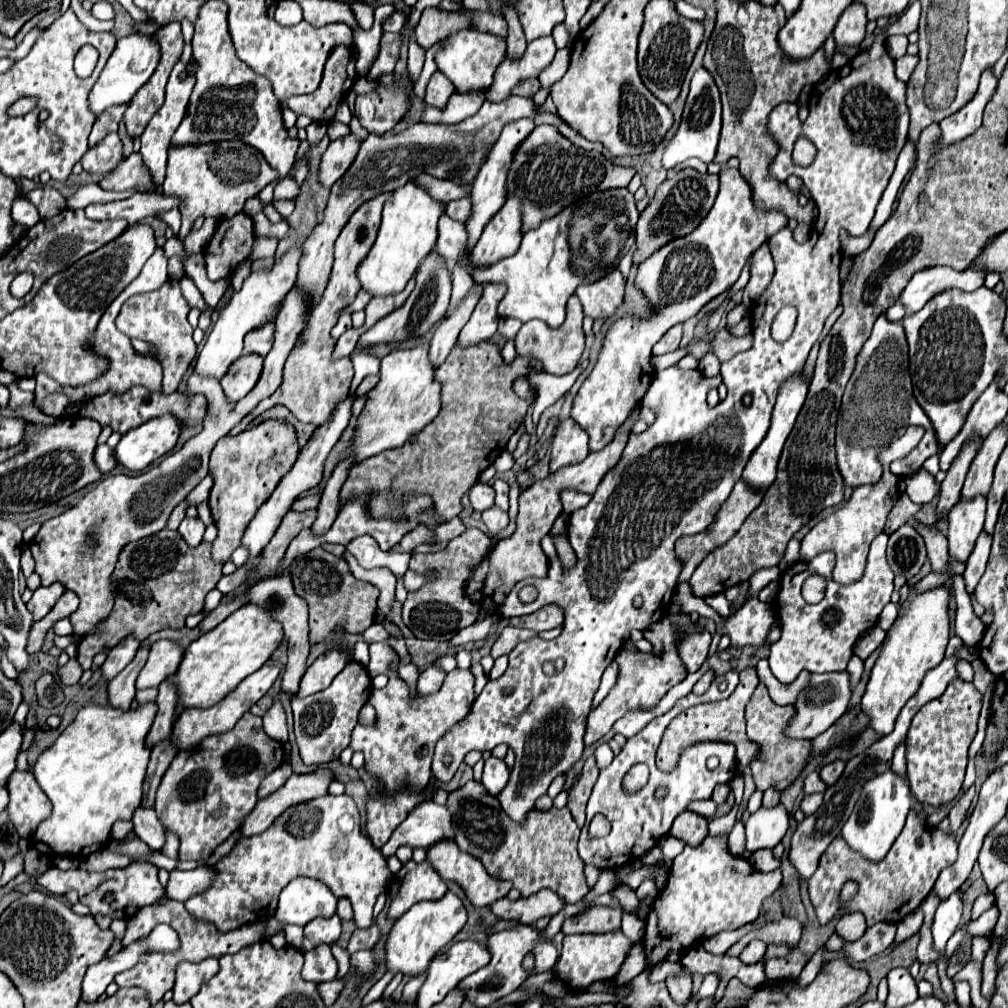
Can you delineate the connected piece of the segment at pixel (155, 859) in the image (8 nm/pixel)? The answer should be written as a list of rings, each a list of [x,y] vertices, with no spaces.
[[[154,853],[150,859],[144,859],[144,861],[150,861],[150,863],[154,863],[156,867],[166,869],[166,871],[172,871],[172,869],[176,867],[176,861],[174,861],[174,859],[168,859],[168,857],[162,855],[162,853]]]

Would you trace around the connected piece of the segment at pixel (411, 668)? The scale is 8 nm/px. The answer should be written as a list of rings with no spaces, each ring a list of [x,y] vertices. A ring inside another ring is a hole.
[[[406,663],[406,665],[400,665],[398,667],[399,676],[408,683],[408,687],[410,687],[410,693],[412,695],[416,695],[416,681],[418,681],[418,675],[420,675],[420,671],[418,671],[418,667],[414,665],[414,663]]]

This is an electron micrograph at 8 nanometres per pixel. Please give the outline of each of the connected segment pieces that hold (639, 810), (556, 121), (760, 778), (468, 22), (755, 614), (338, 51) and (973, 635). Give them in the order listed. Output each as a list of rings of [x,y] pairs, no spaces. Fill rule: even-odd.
[[[728,671],[726,675],[718,675],[714,679],[714,683],[710,685],[710,689],[704,693],[704,695],[694,695],[694,693],[688,693],[686,697],[682,697],[668,713],[664,713],[662,717],[656,717],[652,719],[638,735],[630,737],[626,741],[626,747],[620,751],[620,755],[614,757],[614,761],[600,771],[600,777],[592,789],[592,795],[590,795],[590,801],[588,801],[588,809],[586,809],[586,825],[580,833],[580,841],[578,841],[578,853],[580,857],[584,859],[584,863],[588,865],[594,865],[598,869],[618,869],[622,865],[628,865],[640,857],[644,857],[656,843],[662,835],[666,835],[672,827],[672,821],[692,803],[692,801],[698,801],[698,799],[710,799],[712,797],[712,791],[716,785],[720,783],[730,783],[732,777],[734,777],[734,769],[736,769],[736,757],[734,757],[734,749],[732,745],[728,743],[698,743],[694,745],[692,749],[686,749],[682,753],[682,759],[676,767],[674,773],[666,775],[666,773],[660,773],[654,765],[654,757],[656,757],[656,749],[662,741],[662,735],[666,731],[666,727],[670,725],[670,721],[682,713],[684,709],[692,707],[692,705],[698,705],[698,703],[708,703],[708,701],[722,701],[726,697],[730,697],[730,693],[736,689],[738,685],[738,673],[736,671]],[[726,681],[728,687],[726,691],[720,691],[720,683]],[[712,755],[718,755],[720,757],[720,765],[710,771],[706,767],[706,761],[708,757]],[[634,763],[646,763],[650,767],[650,781],[648,785],[634,793],[634,795],[628,795],[622,791],[622,777],[626,775],[626,771],[634,765]],[[658,787],[668,787],[668,793],[666,797],[662,799],[656,799],[656,789]],[[596,813],[602,813],[608,817],[608,821],[612,823],[612,831],[606,835],[606,837],[600,837],[600,839],[590,839],[588,837],[588,823],[592,821],[592,817]]]
[[[510,95],[500,103],[486,101],[482,109],[460,121],[460,123],[414,123],[408,129],[396,135],[368,135],[362,141],[362,147],[350,165],[350,169],[332,185],[328,205],[324,209],[324,221],[312,229],[308,239],[302,247],[302,263],[298,263],[298,283],[294,287],[306,287],[310,295],[314,295],[314,303],[310,303],[310,311],[316,307],[322,291],[326,289],[326,279],[330,279],[330,267],[334,263],[334,241],[340,235],[342,227],[348,223],[350,215],[366,201],[380,193],[394,191],[406,185],[410,179],[418,177],[420,173],[430,173],[438,179],[446,179],[448,173],[462,169],[462,181],[472,183],[480,163],[486,153],[486,145],[496,143],[502,127],[512,123],[514,119],[534,117],[536,125],[560,125],[562,119],[550,111],[536,111],[532,99]],[[478,141],[478,147],[476,147]]]
[[[758,685],[748,709],[746,709],[746,725],[748,725],[748,737],[752,741],[756,741],[764,751],[760,751],[760,755],[752,761],[752,775],[756,781],[756,787],[760,791],[766,791],[768,787],[778,787],[778,789],[786,789],[788,785],[792,785],[802,771],[806,769],[806,761],[812,755],[812,741],[808,739],[790,739],[786,737],[786,727],[790,723],[790,719],[794,717],[794,705],[776,705],[770,695],[766,685]]]
[[[438,7],[424,9],[414,35],[416,41],[428,49],[446,35],[458,33],[466,27],[506,37],[506,21],[502,15],[492,15],[488,11],[444,11]]]
[[[750,597],[734,615],[716,617],[720,635],[730,637],[730,647],[768,647],[768,633],[774,623],[774,607]]]
[[[336,47],[324,69],[324,77],[320,87],[314,93],[298,95],[286,101],[296,115],[308,115],[312,121],[330,123],[334,119],[338,103],[350,91],[356,77],[356,57],[348,47]]]
[[[950,575],[948,581],[952,583],[952,597],[958,605],[958,611],[956,611],[956,621],[954,621],[954,631],[956,635],[970,647],[976,647],[984,635],[984,623],[982,623],[982,617],[974,615],[974,609],[972,609],[972,603],[970,603],[970,595],[964,587],[964,581],[962,581],[962,575]]]

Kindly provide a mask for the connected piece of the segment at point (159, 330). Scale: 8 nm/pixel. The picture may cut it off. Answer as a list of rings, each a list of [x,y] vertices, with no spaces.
[[[168,281],[156,291],[130,297],[124,303],[124,307],[116,319],[116,327],[124,335],[144,339],[154,345],[152,353],[160,359],[162,369],[164,369],[164,381],[162,381],[164,393],[174,393],[178,389],[184,371],[188,369],[188,365],[196,357],[196,343],[192,339],[194,329],[188,323],[188,311],[190,311],[190,307],[180,293],[178,281]]]

